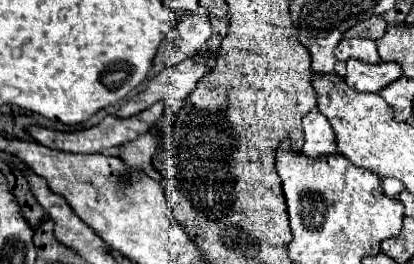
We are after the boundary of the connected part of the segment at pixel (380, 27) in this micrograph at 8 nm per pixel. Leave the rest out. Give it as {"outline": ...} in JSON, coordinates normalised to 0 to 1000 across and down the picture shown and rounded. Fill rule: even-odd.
{"outline":[[[894,68],[855,106],[845,106],[841,121],[831,121],[831,144],[889,144],[889,152],[908,152],[918,136],[928,136],[932,121],[932,83],[923,68]]]}

